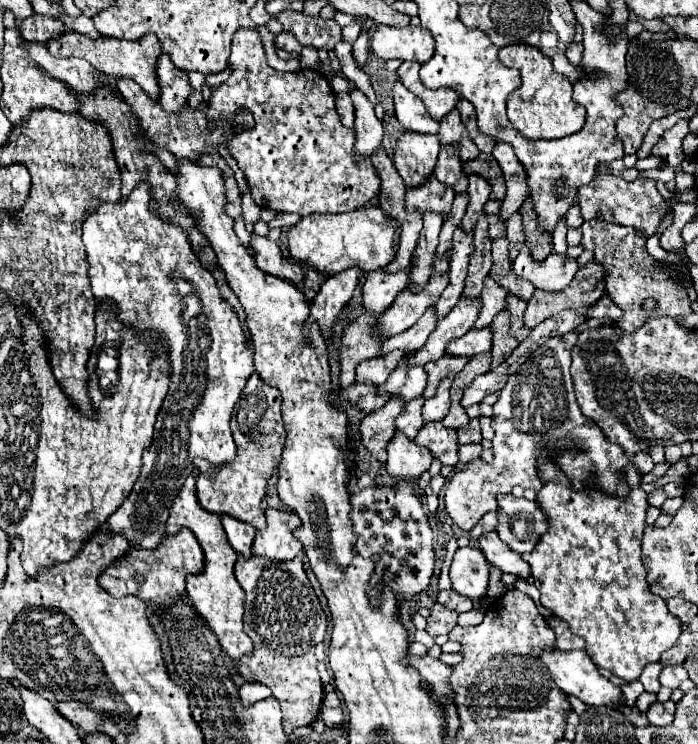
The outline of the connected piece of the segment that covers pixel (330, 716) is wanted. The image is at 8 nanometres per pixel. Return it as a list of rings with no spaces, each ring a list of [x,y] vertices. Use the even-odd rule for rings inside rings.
[[[322,707],[320,719],[324,721],[326,727],[340,727],[344,715],[342,715],[342,709],[340,709],[340,707],[336,707],[336,709],[326,709],[326,707]]]

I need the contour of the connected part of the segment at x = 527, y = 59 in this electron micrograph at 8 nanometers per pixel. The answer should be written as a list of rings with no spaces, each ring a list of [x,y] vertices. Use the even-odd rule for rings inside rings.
[[[532,45],[502,47],[498,59],[512,69],[520,71],[520,89],[508,95],[508,117],[514,127],[528,139],[562,139],[574,135],[584,127],[586,109],[572,99],[572,83],[554,71],[552,61]]]

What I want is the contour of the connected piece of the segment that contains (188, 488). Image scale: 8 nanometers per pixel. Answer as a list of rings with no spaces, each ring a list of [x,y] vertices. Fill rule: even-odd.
[[[190,475],[184,483],[184,487],[180,489],[174,505],[172,505],[172,513],[170,519],[166,523],[166,531],[168,535],[176,535],[182,527],[190,529],[194,533],[194,537],[198,539],[200,547],[204,549],[204,571],[200,575],[188,575],[186,577],[186,591],[188,591],[188,599],[190,605],[196,609],[196,613],[200,615],[200,619],[204,619],[212,633],[216,633],[216,639],[220,641],[222,651],[232,659],[232,661],[240,661],[244,655],[252,655],[252,641],[250,637],[242,631],[242,615],[244,615],[244,591],[238,585],[236,577],[234,577],[234,563],[238,559],[236,553],[240,553],[242,557],[250,557],[250,547],[256,535],[256,529],[248,523],[242,523],[238,519],[232,519],[228,515],[222,517],[222,525],[220,525],[220,517],[216,513],[208,513],[198,505],[196,499],[196,477]]]

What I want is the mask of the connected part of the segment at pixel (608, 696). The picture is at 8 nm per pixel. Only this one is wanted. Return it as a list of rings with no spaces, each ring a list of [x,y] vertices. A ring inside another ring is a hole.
[[[554,649],[552,653],[542,653],[540,655],[542,663],[548,667],[552,679],[556,681],[556,685],[566,693],[566,695],[574,695],[578,697],[584,705],[590,707],[612,707],[618,709],[622,705],[626,705],[624,697],[622,697],[622,689],[612,685],[606,677],[602,677],[598,673],[598,667],[592,663],[592,659],[588,657],[586,651],[570,651],[570,653],[562,653],[558,649]]]

